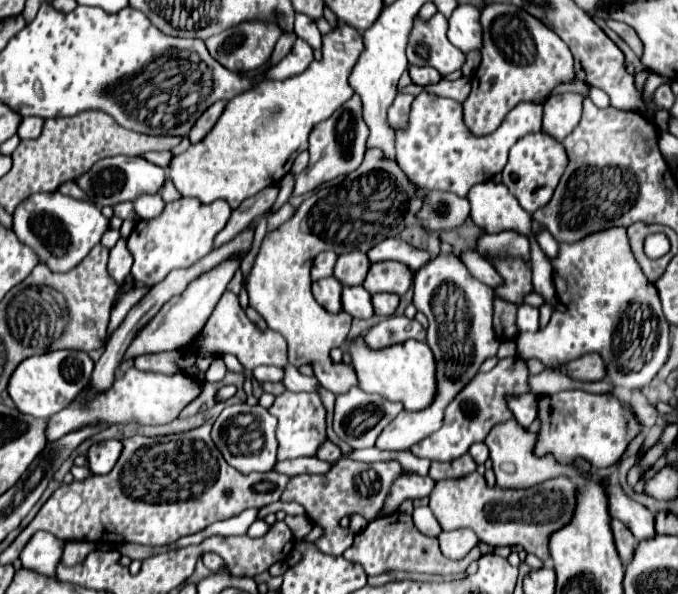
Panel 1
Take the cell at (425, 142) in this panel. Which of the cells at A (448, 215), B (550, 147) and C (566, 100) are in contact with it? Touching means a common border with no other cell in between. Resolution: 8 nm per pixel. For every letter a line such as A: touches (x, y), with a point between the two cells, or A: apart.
A: touches (443, 191)
B: touches (514, 143)
C: touches (542, 116)

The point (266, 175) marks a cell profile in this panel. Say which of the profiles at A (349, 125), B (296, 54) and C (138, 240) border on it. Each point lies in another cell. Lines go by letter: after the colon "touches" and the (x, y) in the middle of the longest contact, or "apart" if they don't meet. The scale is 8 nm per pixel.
A: touches (326, 119)
B: touches (287, 76)
C: touches (208, 203)

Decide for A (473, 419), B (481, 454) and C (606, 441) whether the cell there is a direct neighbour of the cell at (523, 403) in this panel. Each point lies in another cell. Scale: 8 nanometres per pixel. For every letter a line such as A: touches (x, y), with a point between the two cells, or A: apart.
A: touches (509, 406)
B: apart
C: touches (537, 406)

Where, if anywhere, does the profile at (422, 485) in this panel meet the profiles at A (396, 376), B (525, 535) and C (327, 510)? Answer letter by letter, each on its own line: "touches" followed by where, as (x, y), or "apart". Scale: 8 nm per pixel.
A: apart
B: touches (432, 489)
C: touches (389, 489)

